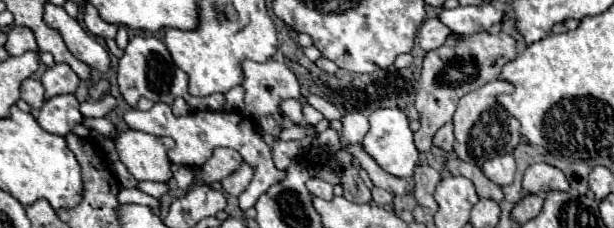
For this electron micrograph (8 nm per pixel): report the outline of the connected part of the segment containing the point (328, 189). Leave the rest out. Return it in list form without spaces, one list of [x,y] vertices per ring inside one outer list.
[[[318,177],[308,179],[308,181],[306,181],[306,189],[308,189],[312,195],[322,197],[322,199],[326,199],[326,201],[330,201],[330,199],[334,197],[334,195],[332,195],[332,185],[326,183],[326,181],[322,181],[322,179],[318,179]]]

